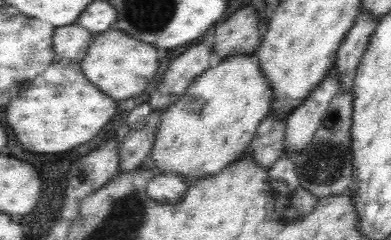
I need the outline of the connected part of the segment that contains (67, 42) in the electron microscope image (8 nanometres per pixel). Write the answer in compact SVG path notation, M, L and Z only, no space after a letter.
M74 22L68 26L55 27L52 33L52 46L58 58L79 61L84 58L94 36Z

